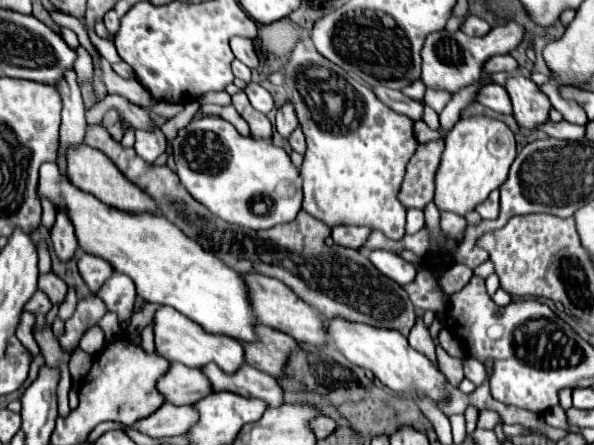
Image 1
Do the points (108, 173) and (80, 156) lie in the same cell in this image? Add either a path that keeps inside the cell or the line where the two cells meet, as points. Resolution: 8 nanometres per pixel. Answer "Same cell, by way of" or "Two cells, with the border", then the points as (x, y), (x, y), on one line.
Same cell, by way of (93, 165)

